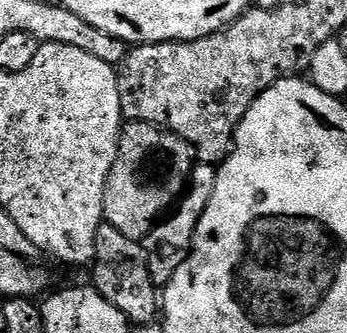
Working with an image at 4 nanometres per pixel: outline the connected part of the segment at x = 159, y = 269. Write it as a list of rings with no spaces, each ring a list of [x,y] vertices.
[[[210,162],[196,164],[191,169],[187,189],[183,191],[177,205],[143,237],[141,245],[149,264],[149,276],[156,288],[167,287],[169,280],[173,280],[173,272],[177,272],[177,268],[181,268],[181,264],[185,264],[185,260],[191,255],[191,241],[201,220],[201,212],[205,212],[205,204],[213,192],[216,173],[216,167]]]

